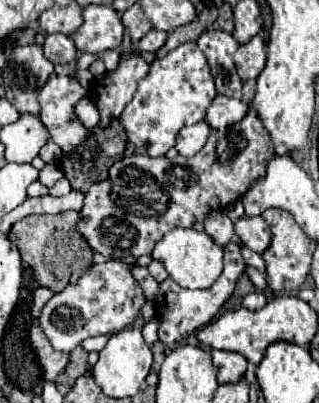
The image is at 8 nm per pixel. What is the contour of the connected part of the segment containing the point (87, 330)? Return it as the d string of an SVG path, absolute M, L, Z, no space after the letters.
M104 261L92 265L76 283L68 283L60 293L42 307L40 325L56 351L70 353L84 339L96 335L112 335L134 323L146 303L140 283L132 275L132 267L120 261Z

